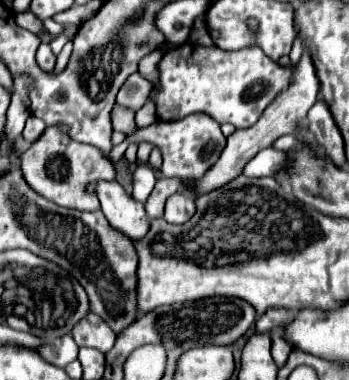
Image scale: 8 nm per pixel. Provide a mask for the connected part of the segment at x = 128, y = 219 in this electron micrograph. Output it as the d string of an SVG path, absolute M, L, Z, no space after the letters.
M96 181L94 189L96 197L100 199L100 209L108 223L130 237L132 241L144 237L150 227L150 219L144 211L144 205L130 197L118 181Z

